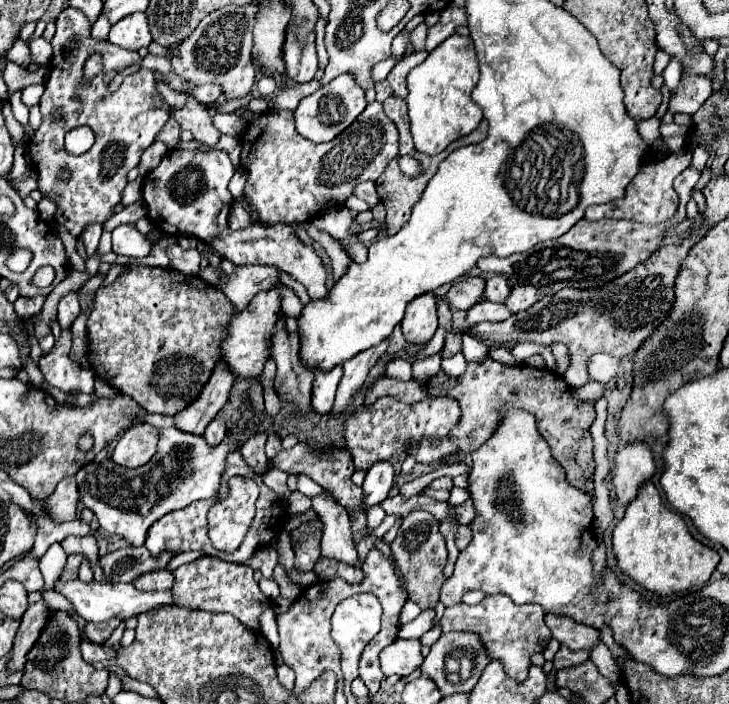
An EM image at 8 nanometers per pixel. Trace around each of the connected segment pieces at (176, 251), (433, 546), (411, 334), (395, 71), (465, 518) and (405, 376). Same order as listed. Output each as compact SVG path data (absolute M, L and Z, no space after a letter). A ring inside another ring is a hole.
M178 244L168 248L170 266L182 274L198 274L200 272L200 252L196 248L182 250Z
M422 510L410 512L402 522L396 540L390 544L390 550L396 560L398 570L402 572L402 576L406 580L408 598L412 602L416 602L418 606L422 606L422 610L434 608L438 604L440 588L444 584L442 570L444 570L446 558L448 558L446 542L444 542L442 532L438 530L438 522L434 520L434 516L430 516L428 512L422 512Z
M432 292L422 294L414 298L408 308L406 316L402 320L402 334L410 344L426 344L436 328L438 328L438 318L436 318L436 298Z
M414 52L414 54L410 54L410 56L404 56L404 58L390 70L388 82L390 82L392 90L394 90L394 96L404 98L404 96L408 94L408 88L406 88L406 76L408 76L408 72L410 72L414 66L422 64L422 62L426 60L426 56L428 56L426 52Z
M468 498L464 504L460 504L460 506L456 506L456 520L458 520L458 524L470 524L472 520L476 518L476 512L474 512L474 504L472 504L472 500Z
M393 359L387 363L385 375L401 380L410 380L412 376L412 363L404 359Z

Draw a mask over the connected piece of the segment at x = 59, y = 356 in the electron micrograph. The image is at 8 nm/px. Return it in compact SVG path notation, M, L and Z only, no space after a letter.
M64 328L52 352L40 358L40 370L44 372L46 382L50 386L60 388L62 392L80 390L84 394L92 394L94 372L80 368L80 364L70 358L70 350L72 350L72 332L70 328Z

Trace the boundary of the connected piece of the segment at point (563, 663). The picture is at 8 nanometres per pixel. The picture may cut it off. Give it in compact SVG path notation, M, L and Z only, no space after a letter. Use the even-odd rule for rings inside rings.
M560 646L560 650L556 652L554 656L554 668L560 670L560 668L568 668L568 666L578 666L582 662L586 662L590 658L590 652L586 650L570 650L568 646Z

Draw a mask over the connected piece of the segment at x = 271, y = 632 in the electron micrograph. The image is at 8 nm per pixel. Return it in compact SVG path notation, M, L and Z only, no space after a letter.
M272 608L262 612L262 616L260 616L260 632L268 638L268 642L276 650L278 648L278 632L276 632L276 618L274 618Z

